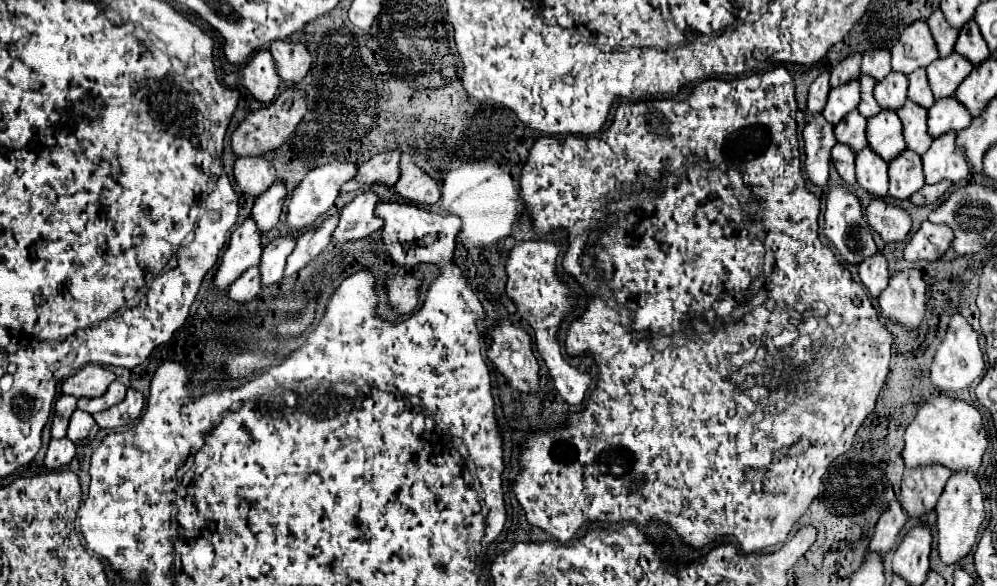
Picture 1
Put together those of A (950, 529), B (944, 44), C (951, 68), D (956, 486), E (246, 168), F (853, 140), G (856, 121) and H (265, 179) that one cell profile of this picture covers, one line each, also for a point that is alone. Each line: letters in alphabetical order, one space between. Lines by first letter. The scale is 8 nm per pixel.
A D
B
C
E H
F G

